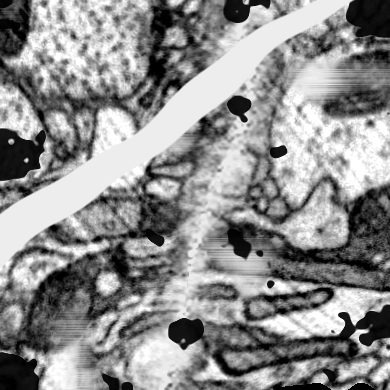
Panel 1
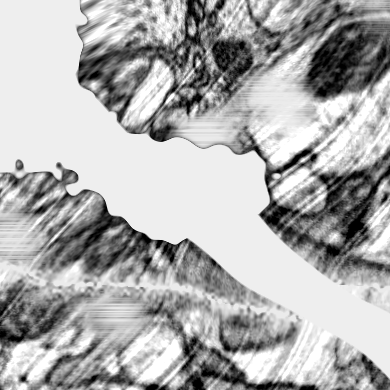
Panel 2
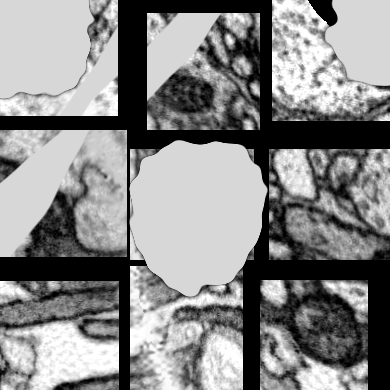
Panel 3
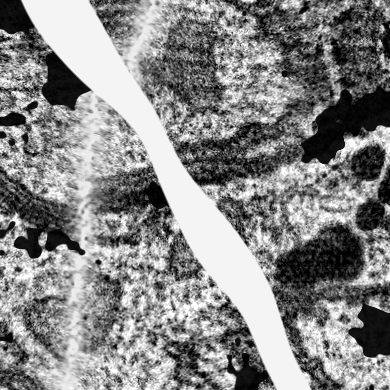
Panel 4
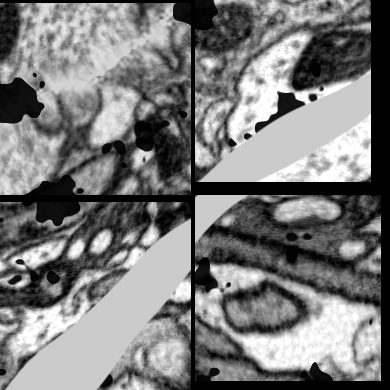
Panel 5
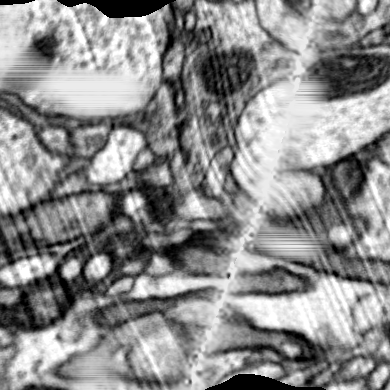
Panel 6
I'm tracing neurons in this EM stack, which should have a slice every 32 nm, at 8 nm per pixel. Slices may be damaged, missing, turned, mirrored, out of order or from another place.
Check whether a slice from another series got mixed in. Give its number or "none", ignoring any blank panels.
4

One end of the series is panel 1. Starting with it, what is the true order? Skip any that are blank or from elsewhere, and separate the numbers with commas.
1, 3, 2, 6, 5

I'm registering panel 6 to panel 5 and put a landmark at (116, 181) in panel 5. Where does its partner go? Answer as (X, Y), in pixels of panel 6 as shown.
(108, 219)

